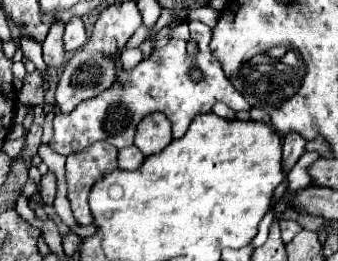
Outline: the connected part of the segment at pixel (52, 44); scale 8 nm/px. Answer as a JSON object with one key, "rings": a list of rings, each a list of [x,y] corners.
{"rings":[[[57,23],[49,29],[47,39],[43,41],[43,61],[47,67],[61,67],[65,61],[65,49],[63,49],[63,25]]]}

